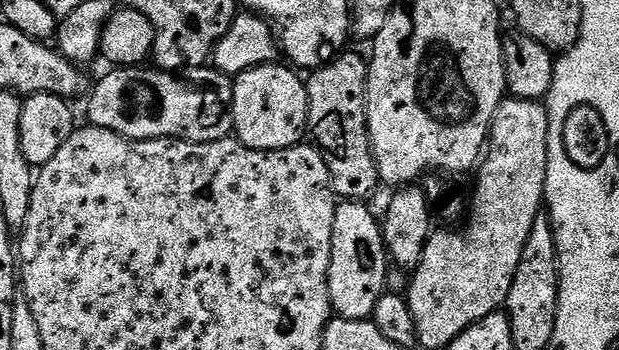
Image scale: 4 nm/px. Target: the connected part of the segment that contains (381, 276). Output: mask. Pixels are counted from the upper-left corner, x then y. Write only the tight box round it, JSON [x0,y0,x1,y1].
[328,200,390,322]

